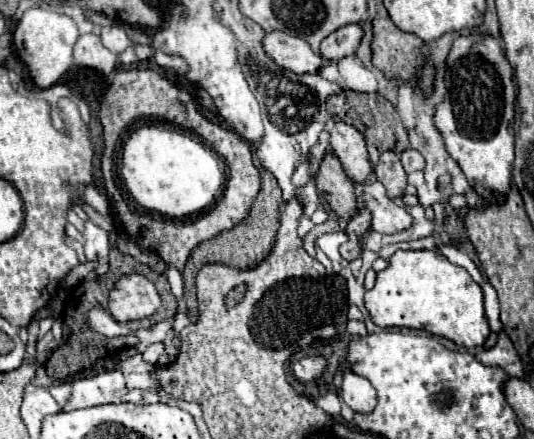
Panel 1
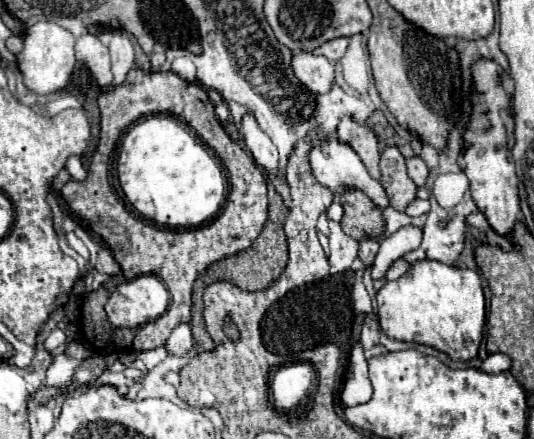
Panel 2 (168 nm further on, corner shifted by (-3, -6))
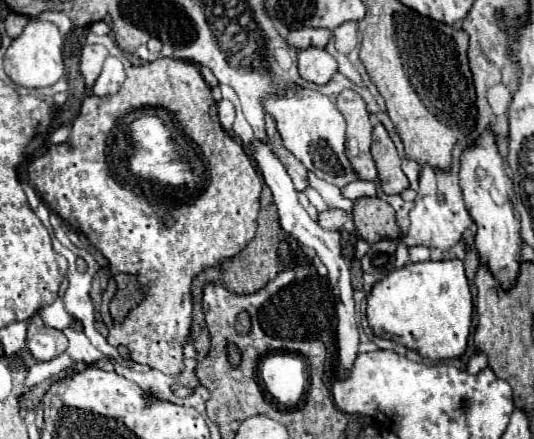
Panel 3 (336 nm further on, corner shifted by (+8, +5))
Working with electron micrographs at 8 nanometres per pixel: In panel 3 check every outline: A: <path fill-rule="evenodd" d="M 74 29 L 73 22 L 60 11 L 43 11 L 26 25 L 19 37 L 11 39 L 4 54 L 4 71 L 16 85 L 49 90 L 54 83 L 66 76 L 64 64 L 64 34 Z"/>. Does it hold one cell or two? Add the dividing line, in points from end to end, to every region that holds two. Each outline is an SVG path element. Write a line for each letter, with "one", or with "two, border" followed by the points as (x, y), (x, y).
A: two, border (33, 19), (50, 22), (62, 35)

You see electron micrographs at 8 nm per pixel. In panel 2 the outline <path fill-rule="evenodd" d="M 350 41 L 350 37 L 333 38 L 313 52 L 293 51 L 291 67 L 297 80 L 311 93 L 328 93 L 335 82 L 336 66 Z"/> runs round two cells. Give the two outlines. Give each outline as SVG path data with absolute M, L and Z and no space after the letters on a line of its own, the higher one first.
M350 37L333 38L332 40L328 40L328 42L322 44L322 46L316 48L313 53L322 55L338 65L342 56L346 54L350 41Z
M293 51L291 67L300 83L311 93L328 93L335 82L336 64L322 55Z

